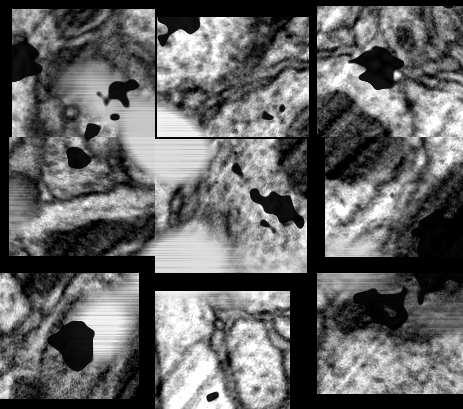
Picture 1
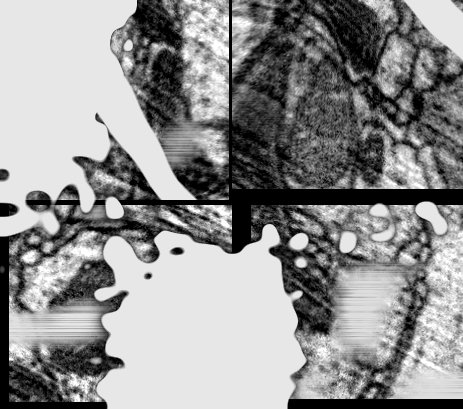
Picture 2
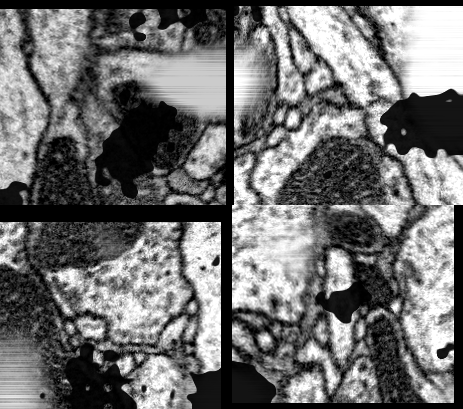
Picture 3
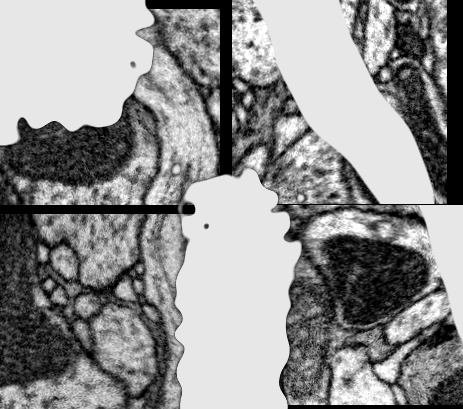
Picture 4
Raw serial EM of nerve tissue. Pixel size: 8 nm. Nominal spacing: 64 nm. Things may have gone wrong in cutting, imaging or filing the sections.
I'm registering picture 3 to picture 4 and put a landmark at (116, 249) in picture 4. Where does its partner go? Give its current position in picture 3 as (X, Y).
(160, 296)

